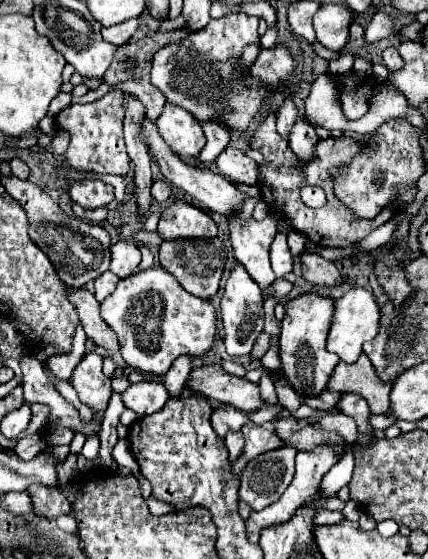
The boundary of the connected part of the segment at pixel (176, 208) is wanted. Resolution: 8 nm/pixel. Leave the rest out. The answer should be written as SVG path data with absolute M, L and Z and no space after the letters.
M175 201L167 209L163 209L157 231L163 239L215 237L217 235L217 225L199 207L195 207L187 201Z

